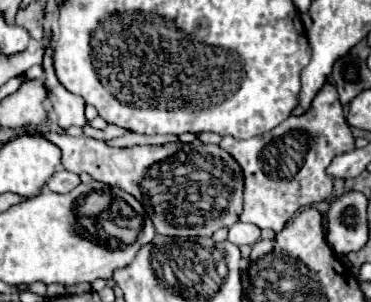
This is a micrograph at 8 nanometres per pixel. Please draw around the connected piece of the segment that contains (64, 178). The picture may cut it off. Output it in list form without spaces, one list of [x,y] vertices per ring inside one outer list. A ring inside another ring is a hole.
[[[59,169],[59,171],[51,177],[51,181],[47,183],[47,189],[55,191],[55,193],[69,193],[69,191],[73,191],[79,183],[81,183],[79,175],[69,173],[69,171],[65,171],[65,169]]]

